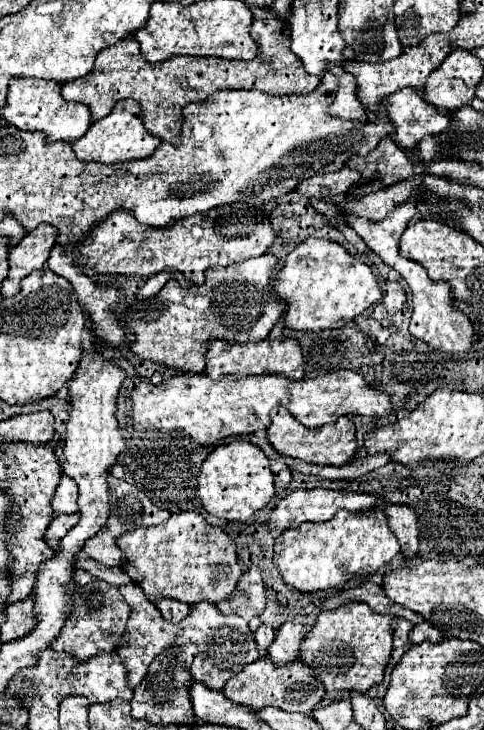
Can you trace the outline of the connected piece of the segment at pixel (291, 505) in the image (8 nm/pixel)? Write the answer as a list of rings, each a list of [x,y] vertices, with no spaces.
[[[300,489],[278,501],[276,509],[272,509],[272,519],[270,527],[278,529],[288,529],[288,527],[298,527],[304,521],[320,523],[320,521],[330,521],[340,509],[348,511],[368,511],[372,507],[380,505],[378,495],[368,495],[368,493],[356,493],[356,491],[328,491],[328,489]]]

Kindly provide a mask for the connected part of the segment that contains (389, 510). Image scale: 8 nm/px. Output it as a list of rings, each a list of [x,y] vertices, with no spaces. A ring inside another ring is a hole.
[[[388,505],[384,509],[386,517],[388,517],[388,525],[392,529],[392,533],[396,535],[398,543],[400,543],[400,551],[406,559],[412,559],[418,555],[418,517],[414,515],[412,507],[406,505]]]

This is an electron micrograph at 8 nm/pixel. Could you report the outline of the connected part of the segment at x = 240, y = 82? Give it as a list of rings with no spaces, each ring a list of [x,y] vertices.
[[[278,17],[258,19],[252,23],[252,39],[258,45],[258,55],[252,61],[228,61],[218,57],[172,57],[160,63],[148,63],[140,55],[136,39],[122,39],[96,55],[94,69],[76,81],[62,85],[66,101],[80,101],[90,107],[92,119],[106,117],[116,101],[136,99],[144,111],[144,125],[152,135],[168,143],[180,141],[182,109],[188,103],[206,101],[222,89],[258,89],[270,95],[310,93],[318,87],[320,77],[308,75],[302,61],[290,51],[290,25]]]

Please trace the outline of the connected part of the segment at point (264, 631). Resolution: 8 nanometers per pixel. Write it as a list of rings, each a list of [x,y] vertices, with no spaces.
[[[260,625],[256,631],[254,631],[254,639],[256,639],[256,645],[258,649],[264,653],[264,649],[272,643],[274,639],[274,629],[268,627],[268,625]]]

